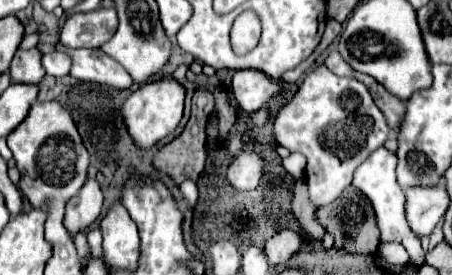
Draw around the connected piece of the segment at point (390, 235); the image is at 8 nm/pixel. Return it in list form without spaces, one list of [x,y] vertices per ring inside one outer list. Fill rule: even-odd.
[[[380,146],[376,152],[372,152],[372,156],[368,156],[368,160],[364,160],[360,164],[360,168],[354,172],[354,180],[352,186],[356,190],[360,190],[372,204],[374,214],[376,214],[376,224],[380,230],[380,244],[384,242],[400,242],[410,256],[422,256],[422,244],[420,240],[416,240],[416,236],[412,236],[412,230],[408,228],[406,220],[404,220],[404,192],[396,182],[396,154],[388,152],[384,146]]]

